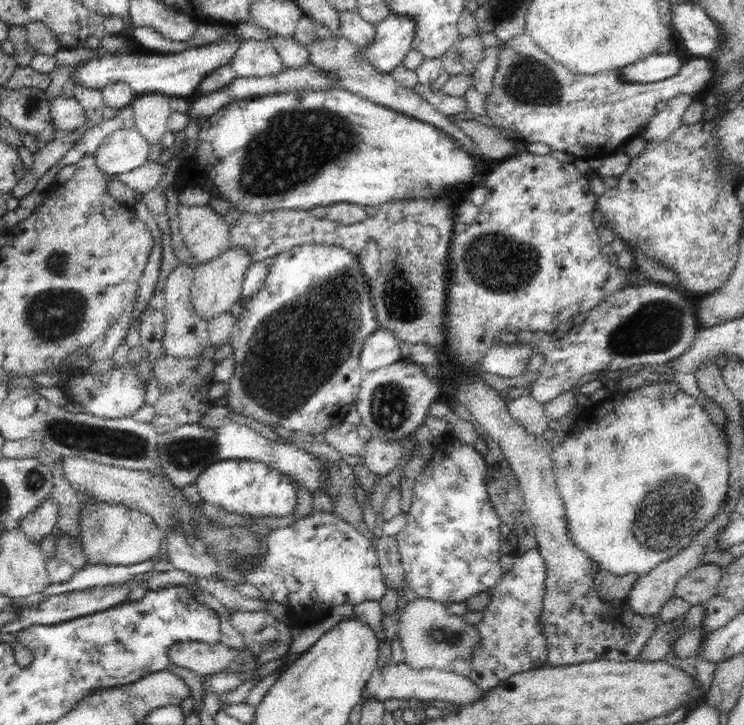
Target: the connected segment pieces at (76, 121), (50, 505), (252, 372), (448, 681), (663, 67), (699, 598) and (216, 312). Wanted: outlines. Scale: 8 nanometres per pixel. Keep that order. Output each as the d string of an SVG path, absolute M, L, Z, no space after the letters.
M62 95L56 96L50 105L51 125L56 130L70 132L80 128L84 123L88 123L84 109L74 98L64 98Z
M54 498L46 499L34 512L19 521L19 526L28 539L34 543L41 542L45 536L55 531L58 520L58 503Z
M302 244L276 255L269 263L268 276L264 280L264 284L260 290L249 296L247 301L242 306L242 314L237 321L238 337L234 342L235 358L234 373L227 380L228 389L223 397L223 402L229 410L241 414L242 416L252 417L252 420L257 420L265 425L282 426L289 431L297 431L300 437L310 438L313 435L323 434L324 430L332 424L338 422L350 412L352 405L357 402L357 392L364 374L362 368L359 367L359 359L362 356L362 347L366 338L378 329L376 314L372 302L370 283L366 280L366 275L362 272L359 255L353 254L346 248L340 246L330 246L328 244Z
M406 663L395 664L383 667L373 672L366 687L362 691L362 702L374 700L385 701L387 698L397 698L398 700L408 700L409 698L418 700L445 700L457 705L473 703L481 699L486 692L478 689L470 678L460 676L454 671L442 671L438 669L410 669Z
M673 51L669 53L656 52L634 62L634 64L618 69L617 73L624 82L641 82L642 84L660 82L660 80L666 80L678 74L685 60Z
M714 563L698 565L694 570L686 573L675 586L674 596L685 600L690 606L707 603L717 592L720 580L722 580L723 568Z
M229 249L205 263L195 267L195 275L190 291L190 305L198 319L210 321L224 312L230 311L241 299L242 285L246 269L254 262L246 249Z

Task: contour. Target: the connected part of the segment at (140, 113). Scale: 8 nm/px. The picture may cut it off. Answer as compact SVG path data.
M156 92L136 94L132 100L134 127L149 142L150 146L160 143L168 130L167 120L171 97Z

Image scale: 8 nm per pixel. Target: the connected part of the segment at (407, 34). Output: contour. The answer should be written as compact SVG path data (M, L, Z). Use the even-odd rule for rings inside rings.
M388 14L375 25L374 40L361 53L376 72L390 74L403 64L414 35L415 22L409 16Z

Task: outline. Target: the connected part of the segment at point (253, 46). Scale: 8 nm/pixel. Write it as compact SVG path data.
M270 40L240 41L239 49L230 63L240 77L272 76L286 69Z

